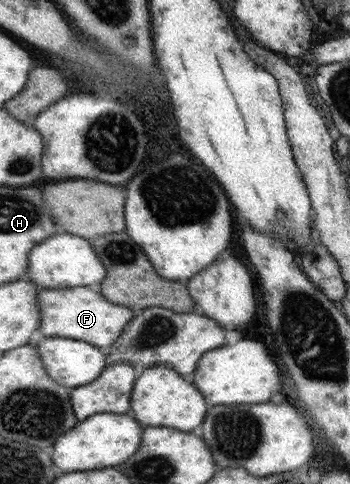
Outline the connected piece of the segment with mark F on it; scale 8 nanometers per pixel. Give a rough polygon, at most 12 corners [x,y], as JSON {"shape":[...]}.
{"shape":[[88,287],[41,289],[37,335],[105,351],[137,312]]}

